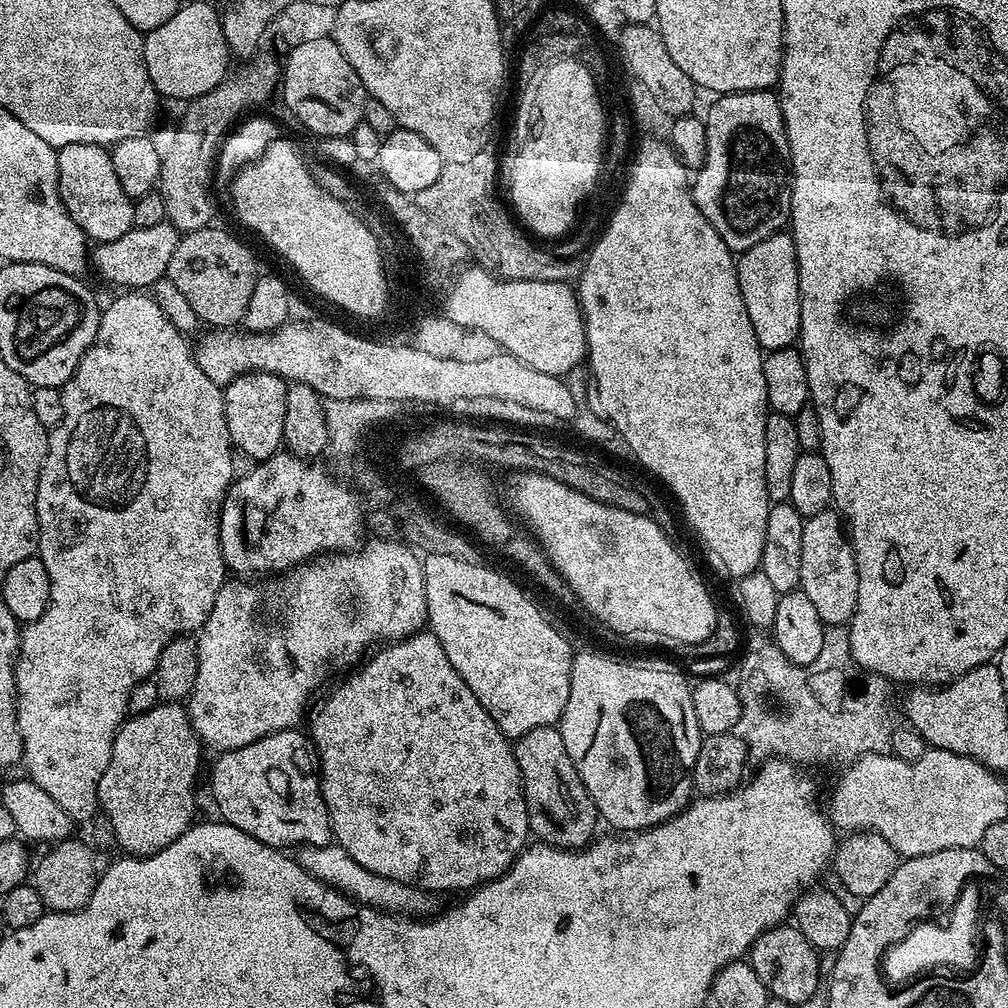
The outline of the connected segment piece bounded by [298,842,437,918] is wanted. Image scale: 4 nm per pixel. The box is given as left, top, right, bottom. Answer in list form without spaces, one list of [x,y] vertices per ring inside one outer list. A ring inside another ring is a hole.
[[[333,842],[326,846],[314,846],[305,844],[299,849],[298,859],[304,869],[316,880],[321,880],[329,888],[337,888],[345,896],[357,900],[371,908],[377,908],[380,912],[391,912],[409,918],[424,918],[435,913],[437,897],[430,892],[423,892],[420,888],[406,886],[402,882],[394,882],[390,878],[382,878],[382,874],[374,874],[366,870],[366,866],[358,866],[346,850]],[[436,908],[436,909],[435,909]]]

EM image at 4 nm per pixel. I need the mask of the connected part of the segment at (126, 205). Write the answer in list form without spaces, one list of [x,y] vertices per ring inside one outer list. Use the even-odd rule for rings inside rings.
[[[75,144],[59,149],[58,190],[70,218],[78,222],[89,241],[105,244],[122,238],[132,229],[133,197],[122,190],[118,174],[114,174],[112,153],[103,144]]]

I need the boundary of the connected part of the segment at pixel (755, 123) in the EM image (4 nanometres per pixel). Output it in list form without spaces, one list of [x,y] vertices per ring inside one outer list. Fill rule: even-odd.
[[[729,92],[706,115],[706,158],[695,169],[691,181],[692,197],[702,210],[706,222],[718,230],[722,242],[734,254],[758,246],[762,238],[770,238],[789,223],[792,214],[792,185],[790,183],[790,146],[777,93]]]

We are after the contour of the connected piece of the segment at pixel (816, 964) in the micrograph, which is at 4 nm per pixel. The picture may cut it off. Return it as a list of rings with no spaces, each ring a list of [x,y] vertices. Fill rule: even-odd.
[[[795,926],[768,928],[752,943],[750,963],[754,974],[762,978],[769,997],[778,999],[785,1006],[798,1006],[807,1000],[817,999],[822,988],[820,960],[817,949]]]

